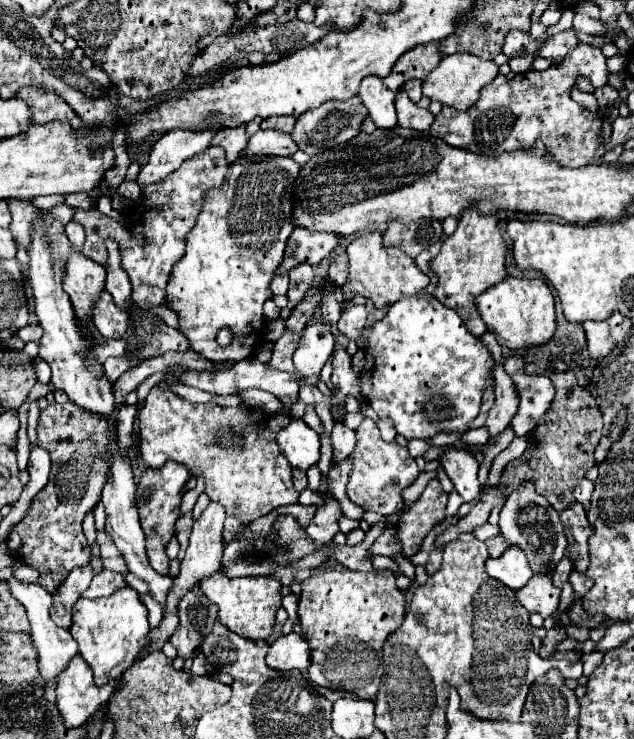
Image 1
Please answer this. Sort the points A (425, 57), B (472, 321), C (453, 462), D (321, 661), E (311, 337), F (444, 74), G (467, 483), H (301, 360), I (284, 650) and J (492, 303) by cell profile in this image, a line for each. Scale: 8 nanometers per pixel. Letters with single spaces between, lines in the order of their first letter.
A
B
C G
D
E H
F
I
J

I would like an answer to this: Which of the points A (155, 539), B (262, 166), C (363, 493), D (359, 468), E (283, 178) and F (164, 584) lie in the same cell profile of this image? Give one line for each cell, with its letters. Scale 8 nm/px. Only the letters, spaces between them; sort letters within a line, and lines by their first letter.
A
B E
C D
F

